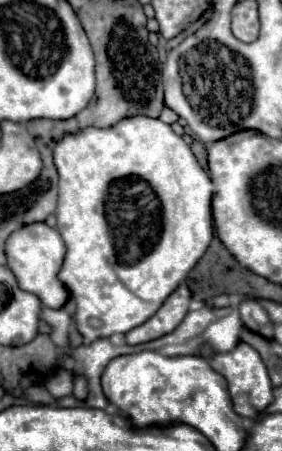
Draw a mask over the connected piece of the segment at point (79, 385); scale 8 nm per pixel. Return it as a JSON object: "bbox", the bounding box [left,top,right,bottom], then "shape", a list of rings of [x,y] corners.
{"bbox":[74,375,88,401],"shape":[[[76,375],[74,377],[74,397],[84,401],[86,395],[88,395],[88,381],[86,381],[84,375]]]}

